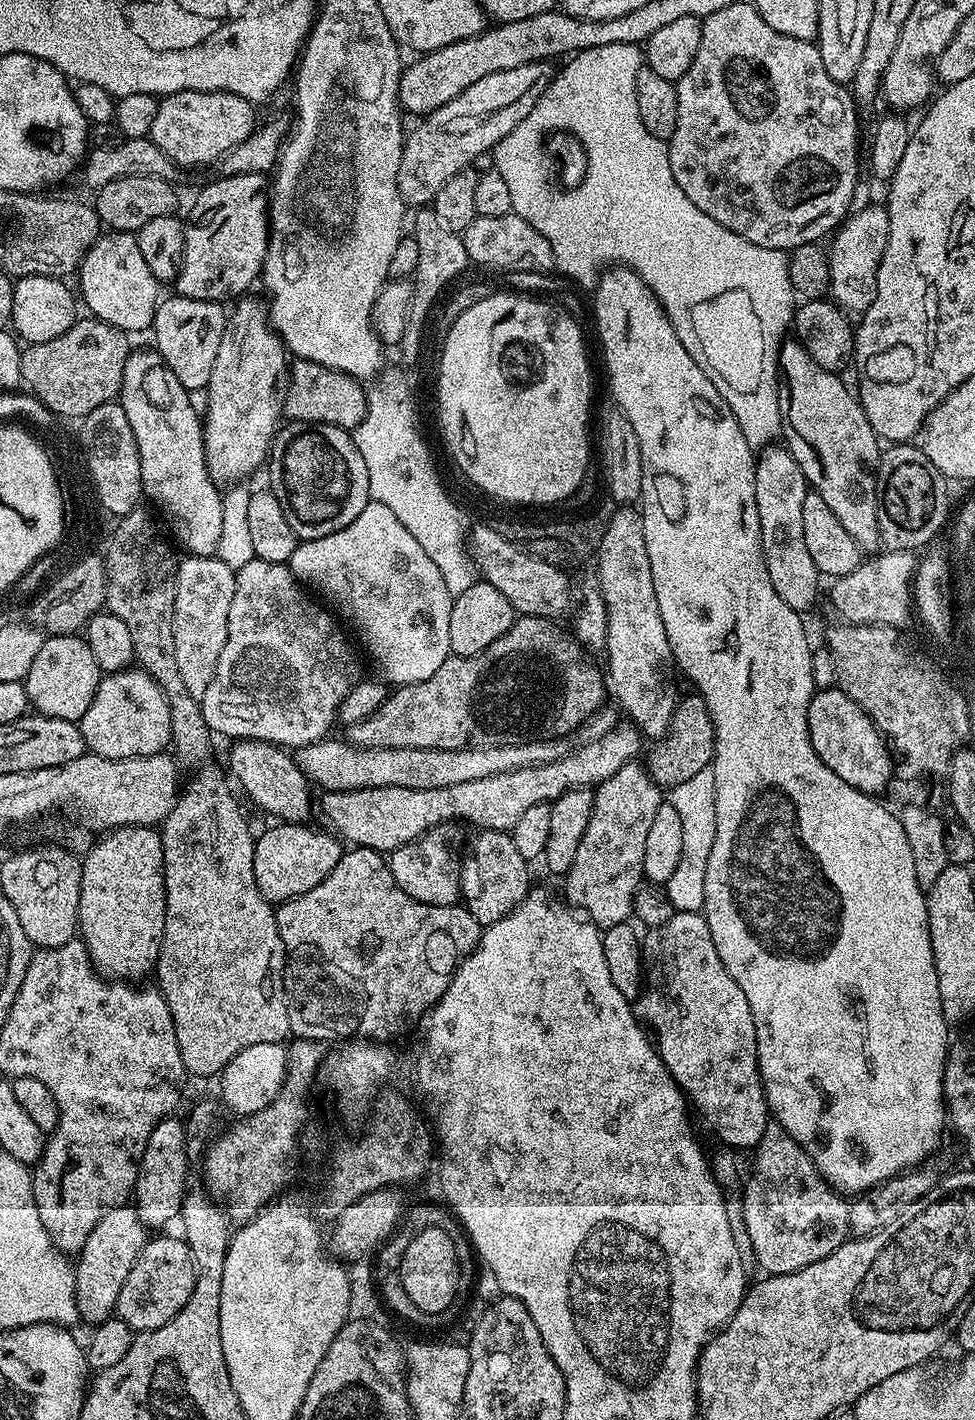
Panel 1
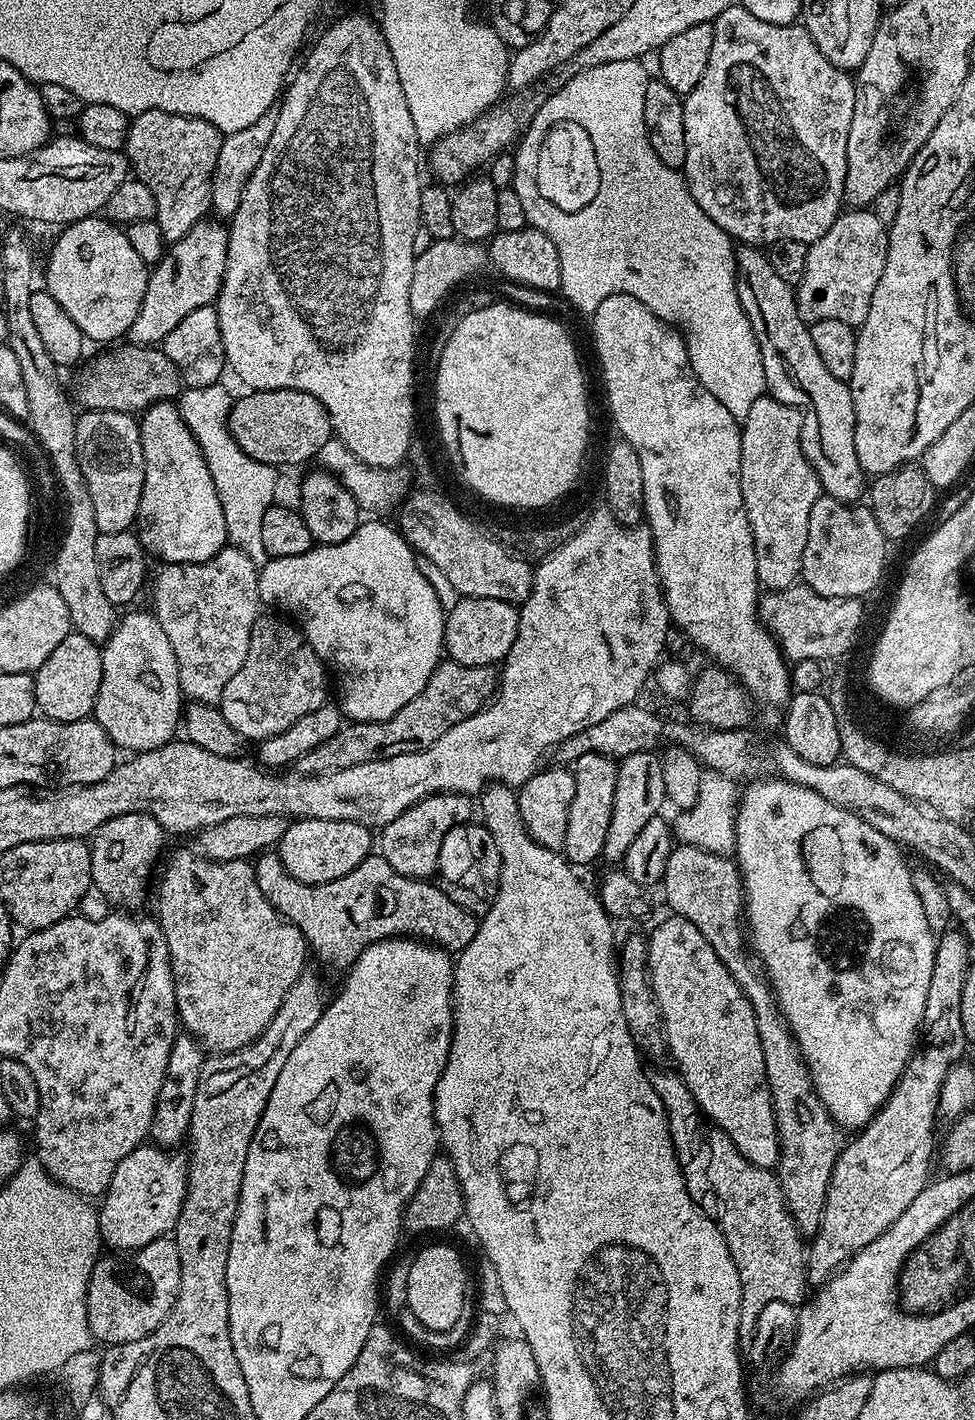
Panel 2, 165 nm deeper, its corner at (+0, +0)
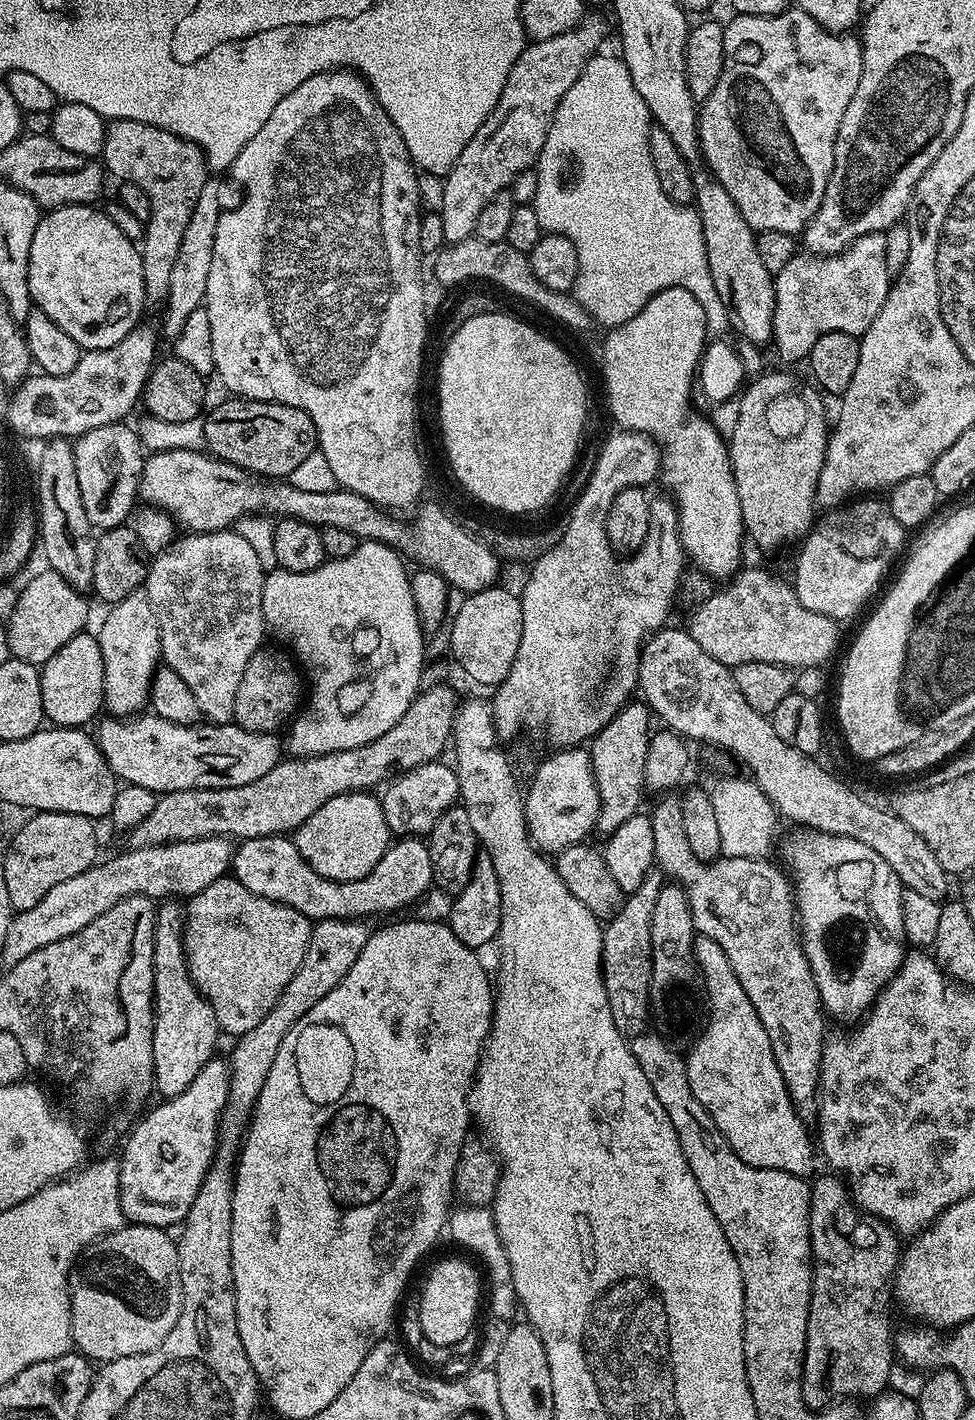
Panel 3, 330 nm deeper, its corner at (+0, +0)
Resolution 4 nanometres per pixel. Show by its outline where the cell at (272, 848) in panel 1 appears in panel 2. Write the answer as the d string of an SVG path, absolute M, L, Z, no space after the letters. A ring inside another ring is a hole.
M296 818L285 827L278 855L289 876L307 884L325 884L350 874L374 852L374 832L353 820L306 820Z

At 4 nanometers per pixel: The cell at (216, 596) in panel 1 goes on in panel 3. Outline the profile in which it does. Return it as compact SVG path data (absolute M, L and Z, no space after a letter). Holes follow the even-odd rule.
M239 531L198 532L182 536L173 539L153 559L156 561L148 564L148 577L144 579L142 591L158 618L163 663L174 669L186 686L190 686L194 698L198 698L201 713L211 723L227 724L236 715L234 702L246 662L250 662L252 655L260 651L265 643L262 590L266 569L262 562L258 562L258 554L254 554L250 542L246 542Z

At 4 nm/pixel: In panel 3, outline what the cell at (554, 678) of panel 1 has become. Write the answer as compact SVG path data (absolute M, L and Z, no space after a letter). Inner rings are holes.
M436 684L433 688L427 688L428 687L425 687L423 691L417 695L414 703L406 710L406 714L402 714L402 718L398 718L398 722L394 722L394 726L390 726L390 730L386 730L386 734L382 734L382 738L374 738L374 742L366 742L357 748L351 748L350 750L338 750L337 752L331 752L330 754L281 759L280 764L278 766L274 766L274 770L270 770L270 774L266 774L263 778L257 778L254 782L246 782L246 786L238 786L237 788L195 788L194 790L163 793L163 795L157 799L154 810L150 810L150 814L146 814L146 818L142 818L142 822L138 822L138 826L134 826L127 833L129 840L127 843L134 848L145 848L146 846L158 846L159 844L169 844L170 842L178 842L179 840L193 840L194 838L206 838L207 836L226 836L243 842L246 840L253 840L259 836L292 834L295 833L298 826L302 826L302 822L306 822L306 818L310 818L310 814L314 814L314 810L318 810L322 806L326 806L326 802L330 798L341 796L347 792L363 792L365 790L375 789L375 784L380 783L384 779L384 781L389 779L388 772L393 771L392 773L395 773L397 770L407 770L410 768L416 768L420 764L433 763L433 761L439 757L436 755L438 755L444 747L449 747L450 737L452 735L452 719L456 716L458 699L456 700L455 690L447 688L444 684Z

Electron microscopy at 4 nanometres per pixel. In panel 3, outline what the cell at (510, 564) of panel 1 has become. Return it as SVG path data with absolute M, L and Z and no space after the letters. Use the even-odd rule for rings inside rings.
M202 450L153 451L144 461L139 499L145 505L168 513L181 529L192 534L223 532L231 529L244 517L255 517L257 514L268 518L289 516L302 522L310 522L319 529L346 530L346 534L354 534L357 541L376 540L380 544L391 545L409 561L417 560L420 563L417 565L429 572L437 572L455 591L465 594L493 587L497 583L496 575L502 565L495 552L483 540L436 504L421 503L415 509L417 512L412 524L400 524L391 520L388 517L391 515L385 509L347 488L337 487L334 492L298 490L298 486L290 482L273 482L268 478L253 476L252 473L224 460L215 459Z

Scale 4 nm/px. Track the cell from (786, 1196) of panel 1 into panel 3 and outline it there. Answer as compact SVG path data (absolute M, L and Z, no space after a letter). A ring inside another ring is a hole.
M666 794L657 800L654 810L651 809L650 812L657 867L667 879L674 881L685 891L695 931L705 939L718 942L718 946L726 950L726 958L730 958L730 966L734 966L734 974L738 974L742 990L746 990L746 996L750 998L750 1002L754 1002L754 1010L758 1010L758 1018L762 1018L762 1026L766 1026L766 1034L770 1034L770 1046L774 1050L778 1070L782 1070L792 1105L804 1121L815 1121L820 1094L820 1059L826 1039L826 1013L820 1003L810 962L804 953L801 933L796 929L795 895L791 881L782 868L780 870L768 863L770 861L759 857L748 859L720 856L712 861L698 858L690 848L686 830L683 829L679 797Z

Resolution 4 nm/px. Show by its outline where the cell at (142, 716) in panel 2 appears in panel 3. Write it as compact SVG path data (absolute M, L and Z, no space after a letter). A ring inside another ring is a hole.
M140 590L107 611L98 631L104 663L104 708L112 711L113 717L132 718L145 711L152 695L152 675L162 660L158 618Z

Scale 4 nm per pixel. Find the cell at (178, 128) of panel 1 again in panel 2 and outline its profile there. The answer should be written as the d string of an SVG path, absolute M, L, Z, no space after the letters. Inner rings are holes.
M146 110L137 112L131 117L128 126L128 137L122 149L135 179L150 186L150 194L154 194L156 203L155 222L158 230L162 230L162 238L169 245L177 244L199 220L205 219L210 212L212 199L212 175L214 166L218 166L218 150L222 150L224 136L213 124L202 118L170 114L166 110Z

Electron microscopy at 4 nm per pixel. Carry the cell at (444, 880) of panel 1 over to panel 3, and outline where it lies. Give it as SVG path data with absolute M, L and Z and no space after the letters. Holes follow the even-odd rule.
M451 763L420 764L416 768L401 771L387 785L382 803L388 829L400 838L424 838L432 831L432 827L442 818L447 808L453 807L460 799L460 787L455 767Z

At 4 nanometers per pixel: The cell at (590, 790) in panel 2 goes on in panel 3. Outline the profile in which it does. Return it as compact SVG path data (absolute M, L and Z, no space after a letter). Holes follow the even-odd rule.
M643 702L632 703L625 703L590 741L592 773L596 779L596 789L600 799L595 831L601 832L601 837L604 838L611 836L614 830L618 830L618 826L622 826L626 818L637 815L641 811L640 799L646 796L644 767L648 757L650 709Z

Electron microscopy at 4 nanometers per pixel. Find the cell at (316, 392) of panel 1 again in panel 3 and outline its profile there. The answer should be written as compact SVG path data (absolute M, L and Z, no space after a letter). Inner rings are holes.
M228 398L225 404L220 404L208 417L203 417L206 448L215 459L233 464L253 476L261 478L288 478L305 458L317 451L316 427L302 410L285 404L273 404L263 400L245 400L243 398Z

